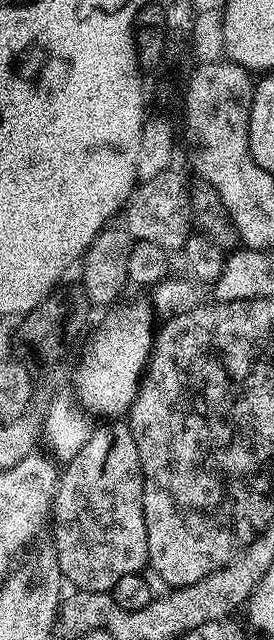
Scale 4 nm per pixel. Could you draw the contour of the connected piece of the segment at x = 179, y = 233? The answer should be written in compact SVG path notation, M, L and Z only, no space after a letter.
M171 168L141 183L124 207L124 229L135 240L152 240L168 252L181 251L192 233L192 208L190 207L190 182Z

